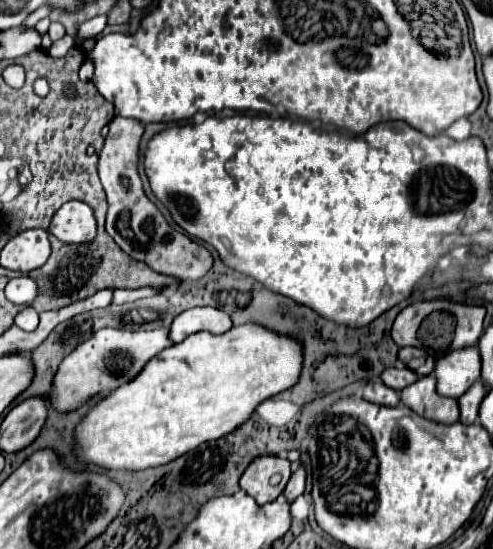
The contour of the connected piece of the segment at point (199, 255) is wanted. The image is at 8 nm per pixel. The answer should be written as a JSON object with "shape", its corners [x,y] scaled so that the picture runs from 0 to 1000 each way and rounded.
{"shape":[[[233,213],[221,224],[221,246],[213,250],[213,264],[197,279],[201,282],[197,308],[221,370],[217,424],[258,464],[298,479],[318,497],[355,505],[367,515],[408,508],[432,483],[428,461],[412,446],[387,439],[367,421],[351,421],[351,413],[339,410],[323,381],[294,359],[290,333],[278,319],[278,275],[282,275],[286,246],[290,246],[290,231],[278,217]]]}

